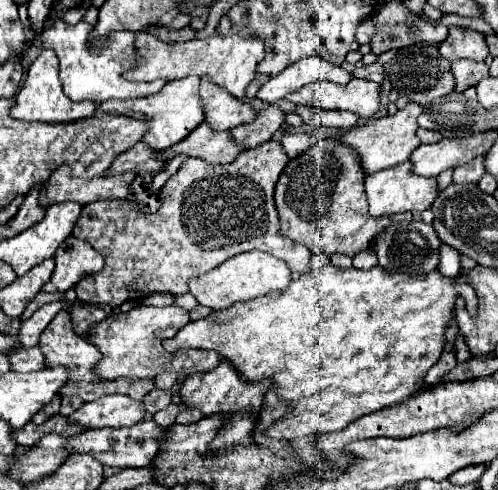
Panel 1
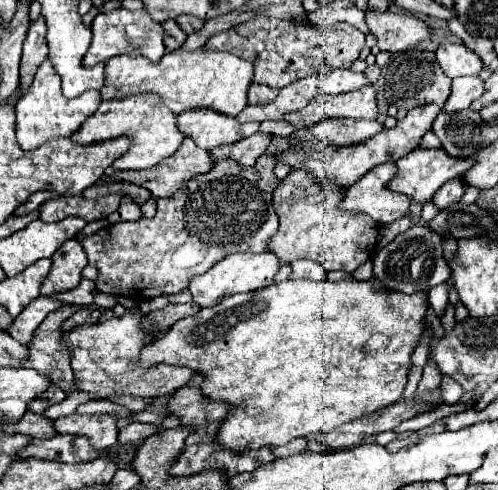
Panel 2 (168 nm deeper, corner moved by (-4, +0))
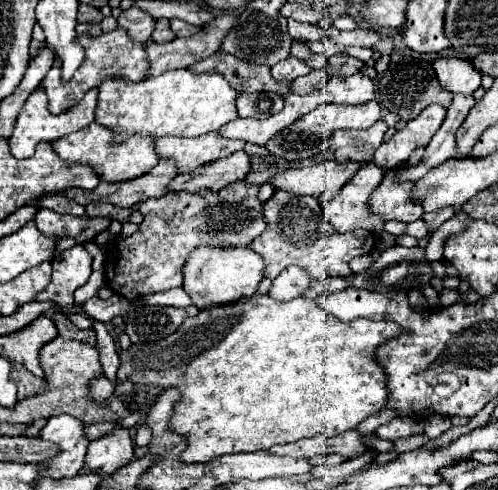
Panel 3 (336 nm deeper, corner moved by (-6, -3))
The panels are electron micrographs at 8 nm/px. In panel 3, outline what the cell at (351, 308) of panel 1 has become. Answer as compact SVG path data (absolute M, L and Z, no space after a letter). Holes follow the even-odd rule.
M254 294L252 298L238 300L234 304L224 304L224 306L214 306L214 308L202 310L198 316L184 320L180 324L180 328L174 334L170 334L168 338L156 340L152 344L132 344L128 350L122 350L118 380L122 380L122 382L130 380L134 384L154 384L154 386L162 386L162 388L170 388L170 386L180 388L182 400L176 404L174 416L170 420L170 430L188 438L188 448L182 452L180 460L182 462L208 462L208 460L212 460L216 456L224 456L224 454L268 450L276 444L288 444L288 442L296 442L300 438L312 438L318 434L338 436L348 430L354 430L362 420L366 420L368 416L386 408L388 396L390 396L388 376L376 358L376 350L386 340L392 340L402 334L408 334L408 330L398 326L396 322L374 322L368 318L360 318L360 320L352 320L352 322L336 320L332 314L326 314L326 310L320 308L320 304L316 304L316 300L306 298L306 296L298 296L294 300L280 302L280 300L274 300L270 294Z

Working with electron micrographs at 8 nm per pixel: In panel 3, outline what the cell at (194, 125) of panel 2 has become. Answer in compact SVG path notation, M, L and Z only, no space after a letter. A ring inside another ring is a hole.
M208 132L198 138L178 138L178 136L162 136L156 140L156 152L160 158L178 160L178 172L190 172L196 166L208 164L210 160L218 160L232 152L244 148L244 140L230 140L218 136L218 132Z

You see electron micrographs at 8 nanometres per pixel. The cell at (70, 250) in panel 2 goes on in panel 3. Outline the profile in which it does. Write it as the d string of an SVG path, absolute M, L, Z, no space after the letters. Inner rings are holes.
M82 244L56 254L52 260L52 280L36 300L58 302L62 310L70 310L74 306L74 290L88 282L90 272L92 258Z

